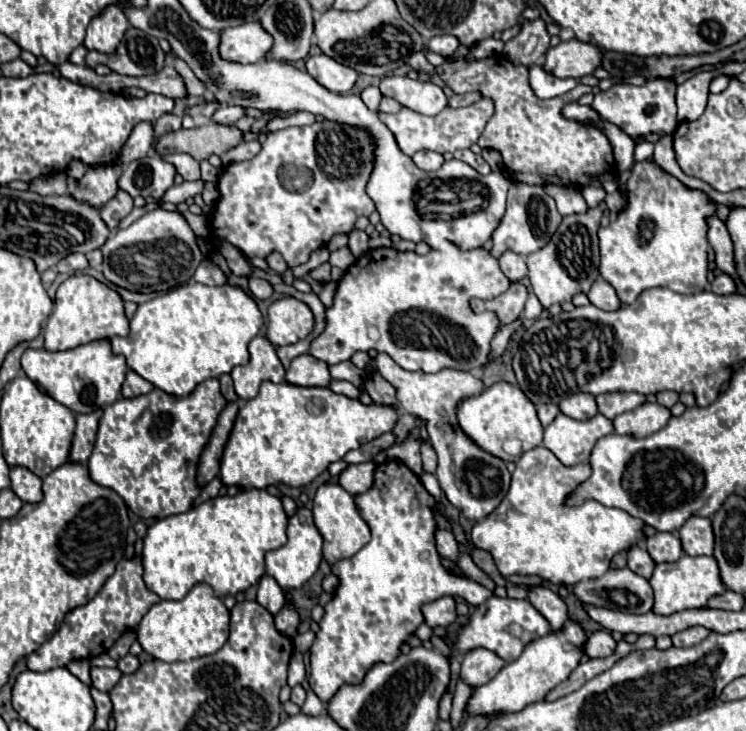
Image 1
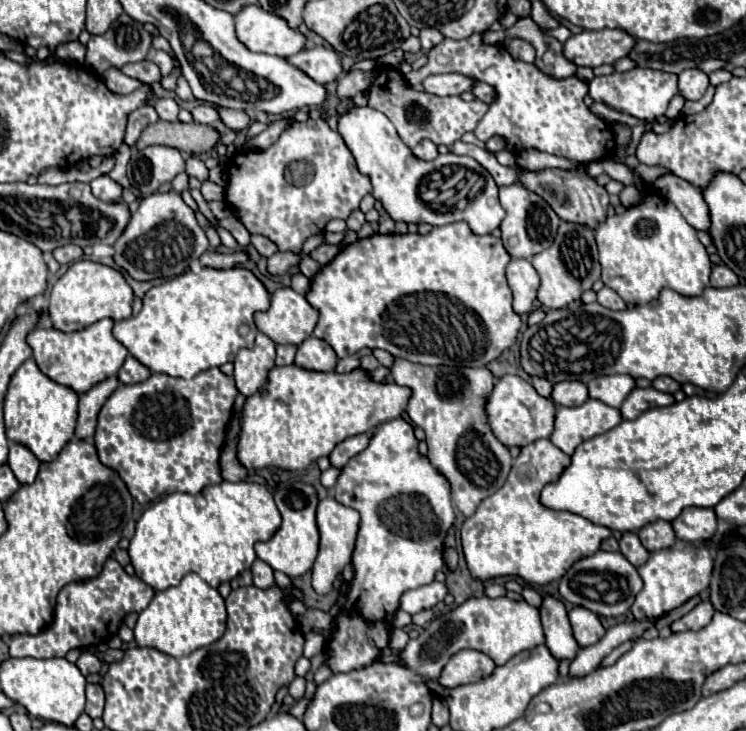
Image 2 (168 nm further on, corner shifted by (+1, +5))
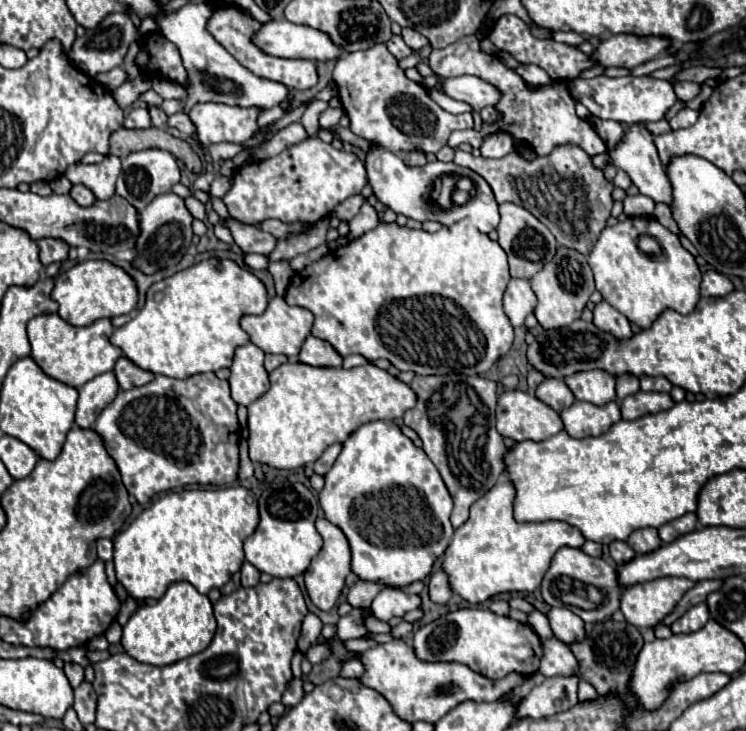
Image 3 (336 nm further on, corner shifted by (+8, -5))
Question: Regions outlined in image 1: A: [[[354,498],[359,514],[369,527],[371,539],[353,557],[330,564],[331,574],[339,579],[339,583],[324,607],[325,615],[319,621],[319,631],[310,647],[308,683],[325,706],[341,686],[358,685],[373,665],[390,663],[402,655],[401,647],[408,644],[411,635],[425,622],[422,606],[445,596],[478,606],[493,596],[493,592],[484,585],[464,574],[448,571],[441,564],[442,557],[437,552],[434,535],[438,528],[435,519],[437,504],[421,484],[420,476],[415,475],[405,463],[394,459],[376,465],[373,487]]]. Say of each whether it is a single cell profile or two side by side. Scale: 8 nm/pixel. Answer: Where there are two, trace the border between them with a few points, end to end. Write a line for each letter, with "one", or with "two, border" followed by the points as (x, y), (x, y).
A: one

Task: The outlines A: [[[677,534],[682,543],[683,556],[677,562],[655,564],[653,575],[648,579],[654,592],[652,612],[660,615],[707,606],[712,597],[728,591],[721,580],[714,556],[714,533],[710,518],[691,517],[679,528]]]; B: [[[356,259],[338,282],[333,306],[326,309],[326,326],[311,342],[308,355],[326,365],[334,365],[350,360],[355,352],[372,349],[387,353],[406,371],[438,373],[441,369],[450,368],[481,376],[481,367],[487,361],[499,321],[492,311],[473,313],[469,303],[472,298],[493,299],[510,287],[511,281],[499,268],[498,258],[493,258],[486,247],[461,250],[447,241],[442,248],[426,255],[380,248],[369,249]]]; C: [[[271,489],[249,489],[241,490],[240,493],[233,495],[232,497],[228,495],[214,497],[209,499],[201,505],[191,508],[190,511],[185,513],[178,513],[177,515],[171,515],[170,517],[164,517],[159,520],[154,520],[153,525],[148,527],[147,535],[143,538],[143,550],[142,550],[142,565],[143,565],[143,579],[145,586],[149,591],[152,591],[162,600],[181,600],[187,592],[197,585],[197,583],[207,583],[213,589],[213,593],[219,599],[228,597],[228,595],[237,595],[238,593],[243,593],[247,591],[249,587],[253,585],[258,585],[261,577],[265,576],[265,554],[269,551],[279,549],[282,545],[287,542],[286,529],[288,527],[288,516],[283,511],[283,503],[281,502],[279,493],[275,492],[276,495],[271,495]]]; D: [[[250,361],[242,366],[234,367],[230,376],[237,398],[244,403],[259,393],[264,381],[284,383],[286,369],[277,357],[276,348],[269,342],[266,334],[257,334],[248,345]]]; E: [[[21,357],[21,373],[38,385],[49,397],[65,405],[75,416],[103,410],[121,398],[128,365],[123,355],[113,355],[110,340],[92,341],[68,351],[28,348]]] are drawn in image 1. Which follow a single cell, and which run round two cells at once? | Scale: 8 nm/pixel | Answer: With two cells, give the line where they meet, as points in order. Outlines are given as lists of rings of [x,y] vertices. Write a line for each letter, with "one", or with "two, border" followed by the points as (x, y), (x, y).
A: two, border (684, 554), (699, 555), (713, 556)
B: one
C: one
D: one
E: one

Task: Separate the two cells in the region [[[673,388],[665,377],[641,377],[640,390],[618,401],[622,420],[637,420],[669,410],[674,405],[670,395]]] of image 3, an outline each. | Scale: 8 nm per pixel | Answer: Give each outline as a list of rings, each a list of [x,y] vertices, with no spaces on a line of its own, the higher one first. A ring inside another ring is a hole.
[[[641,377],[640,390],[642,392],[670,393],[673,384],[665,377]]]
[[[642,392],[626,396],[623,400],[618,401],[622,420],[637,420],[648,414],[658,414],[669,410],[674,403],[670,393],[661,392]]]

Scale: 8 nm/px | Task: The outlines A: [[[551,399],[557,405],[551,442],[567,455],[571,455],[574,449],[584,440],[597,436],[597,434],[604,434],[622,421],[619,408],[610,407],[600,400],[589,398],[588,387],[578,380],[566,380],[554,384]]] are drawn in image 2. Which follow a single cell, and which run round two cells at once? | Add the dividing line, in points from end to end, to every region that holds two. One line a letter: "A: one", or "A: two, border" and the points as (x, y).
A: two, border (588, 399), (578, 405), (557, 405)

